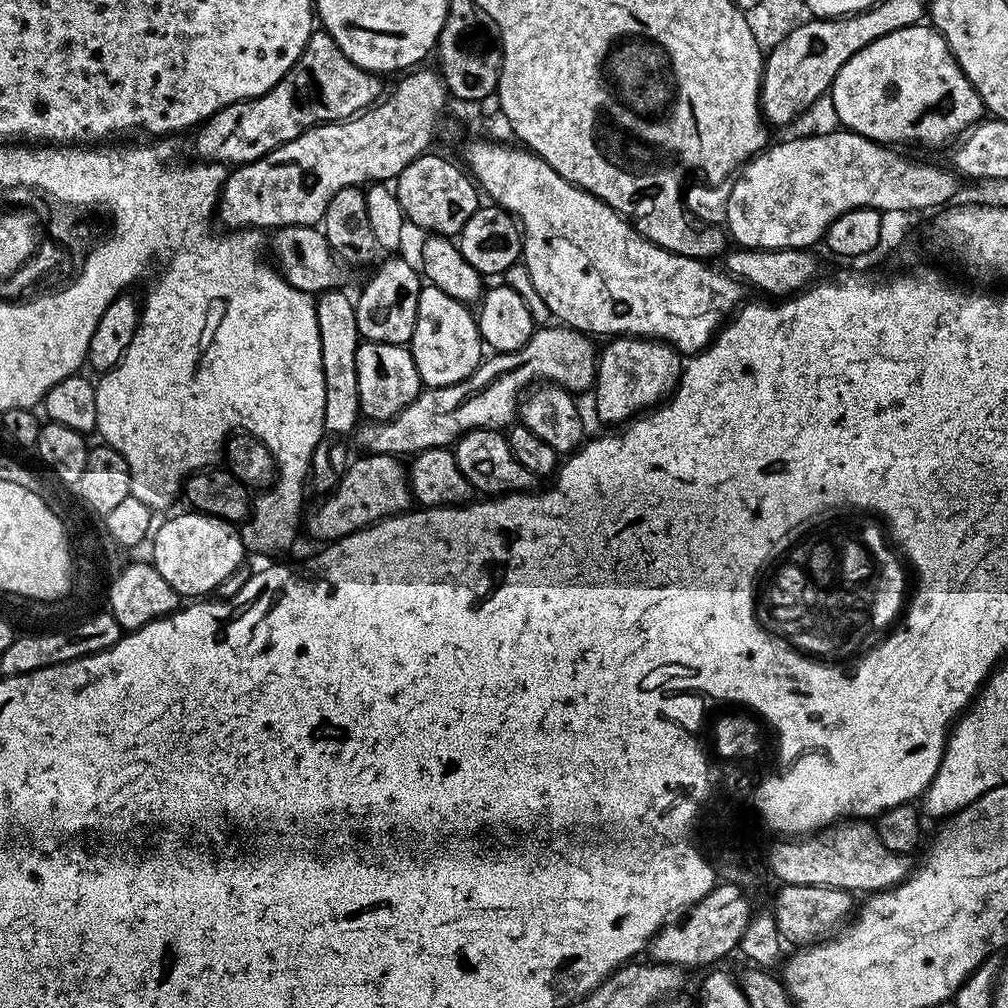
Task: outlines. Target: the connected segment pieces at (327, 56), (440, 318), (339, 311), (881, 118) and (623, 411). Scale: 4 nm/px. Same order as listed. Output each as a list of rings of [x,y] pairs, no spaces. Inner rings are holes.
[[[326,30],[313,31],[292,69],[273,88],[266,90],[266,94],[255,96],[252,100],[239,100],[218,110],[209,120],[204,121],[195,129],[196,141],[193,142],[192,148],[200,155],[197,157],[201,161],[209,164],[225,166],[249,164],[270,154],[278,146],[298,138],[306,130],[316,127],[317,124],[336,123],[359,115],[381,99],[380,80],[381,77],[377,73],[368,72],[346,58]],[[312,48],[316,48],[316,64],[304,64],[304,60],[308,60],[308,52],[312,52]]]
[[[421,287],[418,298],[418,318],[410,341],[412,357],[418,366],[421,385],[441,388],[467,380],[470,373],[482,363],[480,326],[469,305],[450,298],[442,290]]]
[[[344,290],[321,292],[315,297],[316,317],[318,318],[318,338],[322,350],[322,382],[326,386],[326,410],[324,411],[324,438],[312,455],[311,479],[327,494],[350,463],[348,448],[336,436],[351,437],[362,420],[360,399],[358,398],[358,354],[362,337],[358,330],[356,305],[353,297]]]
[[[924,22],[915,24],[914,26],[906,26],[902,30],[894,30],[894,34],[886,34],[882,38],[870,42],[870,46],[858,50],[858,54],[854,54],[854,58],[850,58],[846,62],[846,66],[842,66],[842,70],[838,70],[838,74],[834,78],[830,89],[831,96],[832,108],[836,111],[837,118],[840,119],[839,127],[841,129],[849,132],[857,132],[866,137],[867,140],[874,140],[877,144],[883,144],[885,146],[900,146],[896,144],[904,143],[951,145],[953,141],[963,136],[972,125],[980,123],[986,112],[979,94],[974,90],[974,86],[966,78],[963,70],[958,66],[958,62],[954,58],[954,54],[948,49],[948,43],[946,43],[944,37],[935,28]]]
[[[617,336],[598,352],[596,416],[608,426],[620,426],[668,399],[680,383],[682,356],[671,344],[642,336]]]

